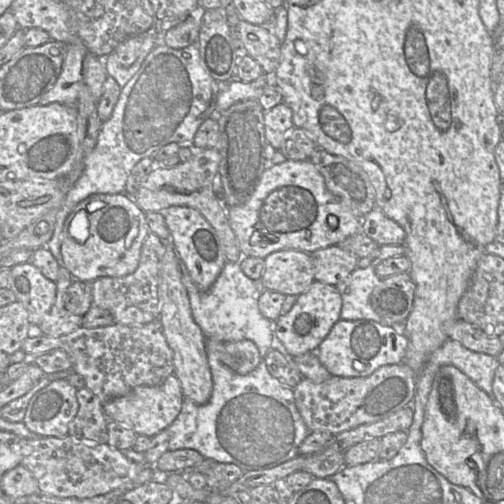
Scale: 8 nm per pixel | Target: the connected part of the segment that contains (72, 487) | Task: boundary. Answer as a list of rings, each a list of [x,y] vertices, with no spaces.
[[[71,436],[26,439],[22,455],[21,465],[34,475],[39,492],[60,498],[91,498],[107,494],[135,481],[142,467],[150,466],[129,460],[108,443],[89,444]]]

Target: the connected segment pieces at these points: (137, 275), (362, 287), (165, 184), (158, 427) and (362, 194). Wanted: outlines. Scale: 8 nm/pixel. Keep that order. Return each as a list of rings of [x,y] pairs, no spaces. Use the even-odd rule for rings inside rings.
[[[156,234],[145,238],[136,270],[123,277],[100,277],[91,282],[92,305],[108,310],[115,324],[143,325],[159,316],[158,282],[160,263],[165,254],[165,242]]]
[[[374,267],[356,268],[336,285],[342,297],[342,320],[371,320],[384,323],[372,308],[370,297],[380,279]]]
[[[189,147],[193,156],[172,168],[154,169],[140,184],[134,195],[135,202],[146,212],[164,211],[170,206],[187,206],[198,210],[214,228],[224,250],[226,262],[239,262],[243,255],[236,236],[229,224],[227,207],[213,191],[213,179],[217,176],[219,153],[217,148]]]
[[[171,374],[156,386],[139,386],[128,394],[114,398],[103,404],[108,420],[114,420],[130,429],[137,435],[152,438],[166,429],[181,411],[184,396],[178,378]]]
[[[316,149],[309,161],[317,167],[323,176],[326,188],[339,197],[355,215],[365,217],[375,207],[375,189],[367,174],[358,164],[343,156],[333,155],[323,149]]]

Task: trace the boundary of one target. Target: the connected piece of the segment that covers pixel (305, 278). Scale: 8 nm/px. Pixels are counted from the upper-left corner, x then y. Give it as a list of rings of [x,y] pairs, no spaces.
[[[285,249],[264,258],[265,267],[260,278],[265,289],[285,296],[298,296],[314,281],[314,267],[310,253]]]

